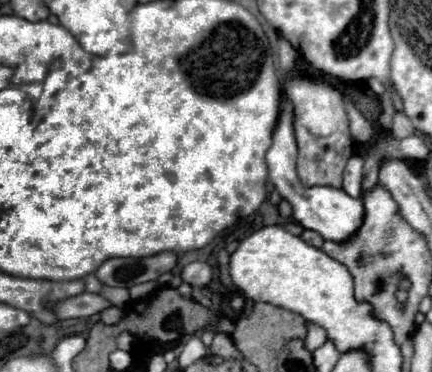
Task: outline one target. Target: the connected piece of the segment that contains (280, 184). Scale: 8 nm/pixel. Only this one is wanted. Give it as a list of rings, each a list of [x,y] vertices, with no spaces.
[[[283,102],[283,110],[279,116],[279,124],[273,134],[273,146],[267,150],[267,166],[269,166],[269,180],[273,188],[287,200],[293,208],[293,220],[299,222],[303,228],[319,232],[325,240],[343,242],[355,234],[355,230],[363,224],[363,202],[361,198],[347,196],[341,188],[331,186],[313,186],[305,188],[297,174],[297,144],[293,132],[293,112],[291,104]]]

